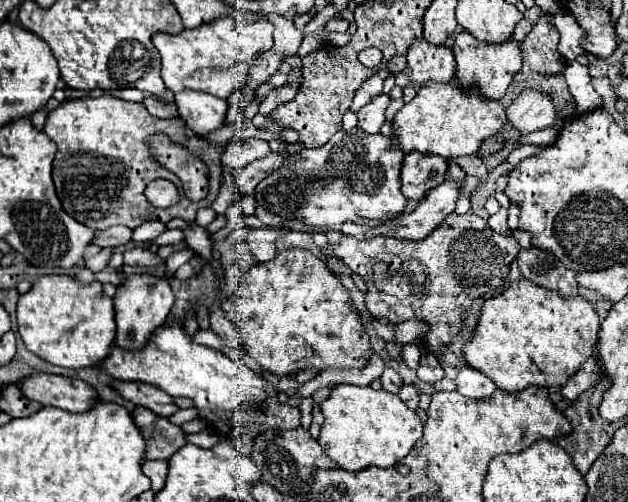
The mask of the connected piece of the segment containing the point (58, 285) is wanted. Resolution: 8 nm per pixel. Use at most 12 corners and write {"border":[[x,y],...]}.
{"border":[[41,275],[19,295],[25,347],[95,367],[115,339],[97,281]]}

